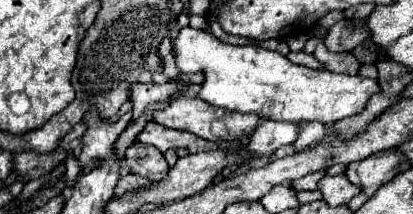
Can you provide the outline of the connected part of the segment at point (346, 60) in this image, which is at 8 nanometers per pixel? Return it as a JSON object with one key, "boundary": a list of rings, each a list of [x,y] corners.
{"boundary":[[[324,37],[318,42],[316,46],[316,52],[314,56],[330,70],[330,72],[346,72],[346,74],[358,74],[358,68],[360,68],[360,62],[350,54],[350,52],[344,52],[344,54],[336,54],[336,52],[328,52],[324,45]]]}

